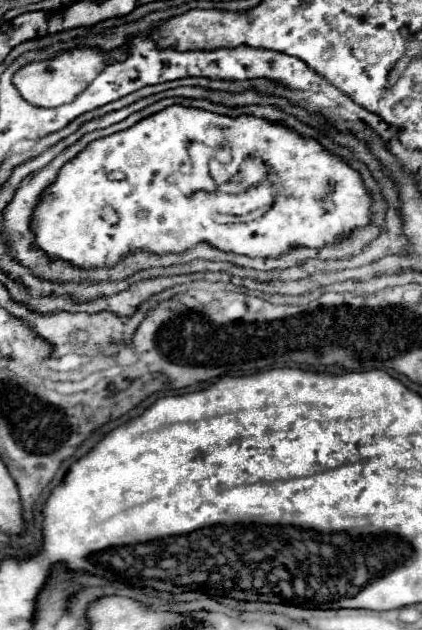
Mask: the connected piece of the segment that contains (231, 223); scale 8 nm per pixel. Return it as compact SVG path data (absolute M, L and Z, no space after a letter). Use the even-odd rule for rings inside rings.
M169 106L137 122L129 130L93 142L91 148L87 148L75 160L71 160L61 168L56 181L47 188L43 197L45 197L43 204L35 212L37 224L33 224L33 230L37 234L37 244L49 256L65 258L65 261L83 268L113 266L115 262L121 260L121 256L125 256L129 250L135 248L135 242L165 242L165 246L167 242L171 242L171 252L183 252L187 248L193 248L193 244L207 240L217 249L247 254L247 256L281 256L291 246L319 248L323 244L329 244L331 240L345 238L353 228L369 224L369 206L371 206L371 196L365 190L361 176L353 168L349 168L341 158L327 152L317 140L301 138L285 124L271 124L263 118L255 116L229 118L185 106ZM200 142L205 142L209 146L229 146L231 148L229 156L231 159L233 156L231 164L242 162L241 169L244 170L245 180L239 182L242 173L229 173L227 180L235 182L223 184L221 191L211 179L208 168L208 162L216 157L216 152L212 152L213 150ZM112 172L123 172L125 176L137 176L137 178L145 176L145 186L143 186L145 198L171 198L169 202L171 212L163 210L163 214L135 214L129 218L117 216L117 212L109 210L109 206L105 210L101 206L101 210L95 212L95 206L91 206L95 200L93 192L99 192L97 189L101 189L103 184L113 184L112 180L109 182L108 177L108 173ZM173 186L181 192L179 196L176 196L175 192L169 194ZM263 190L272 190L275 195L274 205L267 212L263 211L263 205L259 203L259 198L263 198Z

